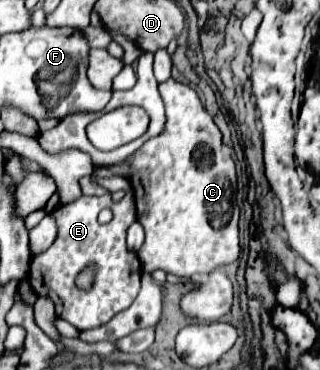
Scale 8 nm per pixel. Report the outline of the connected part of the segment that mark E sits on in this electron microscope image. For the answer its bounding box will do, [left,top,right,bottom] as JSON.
[27,194,141,332]

